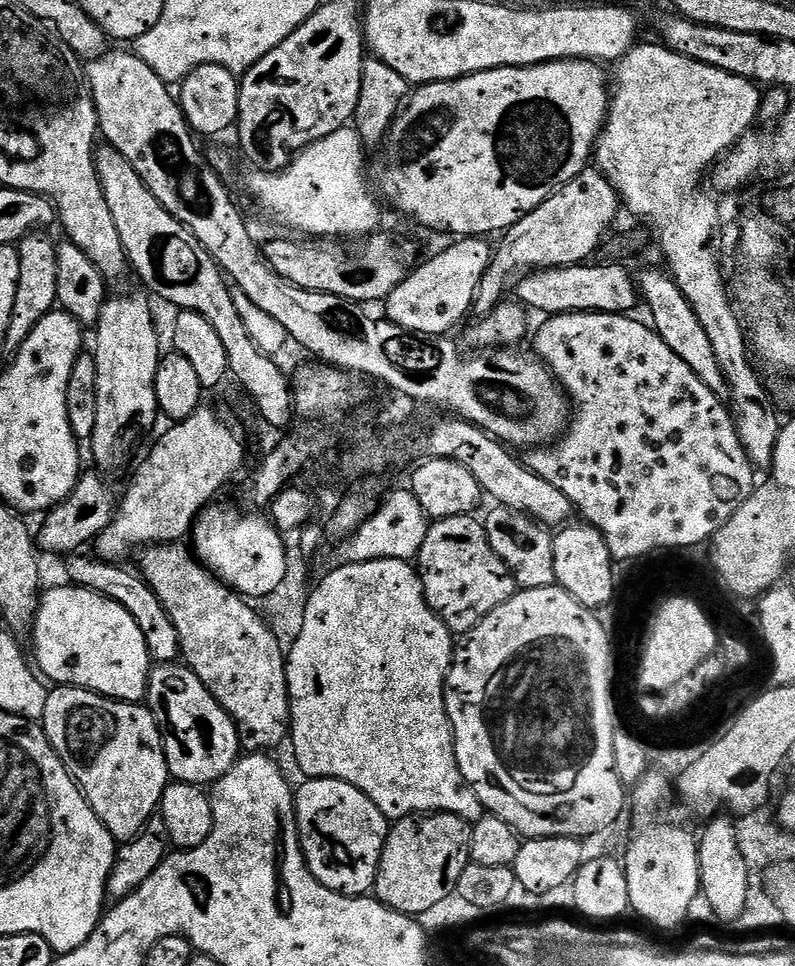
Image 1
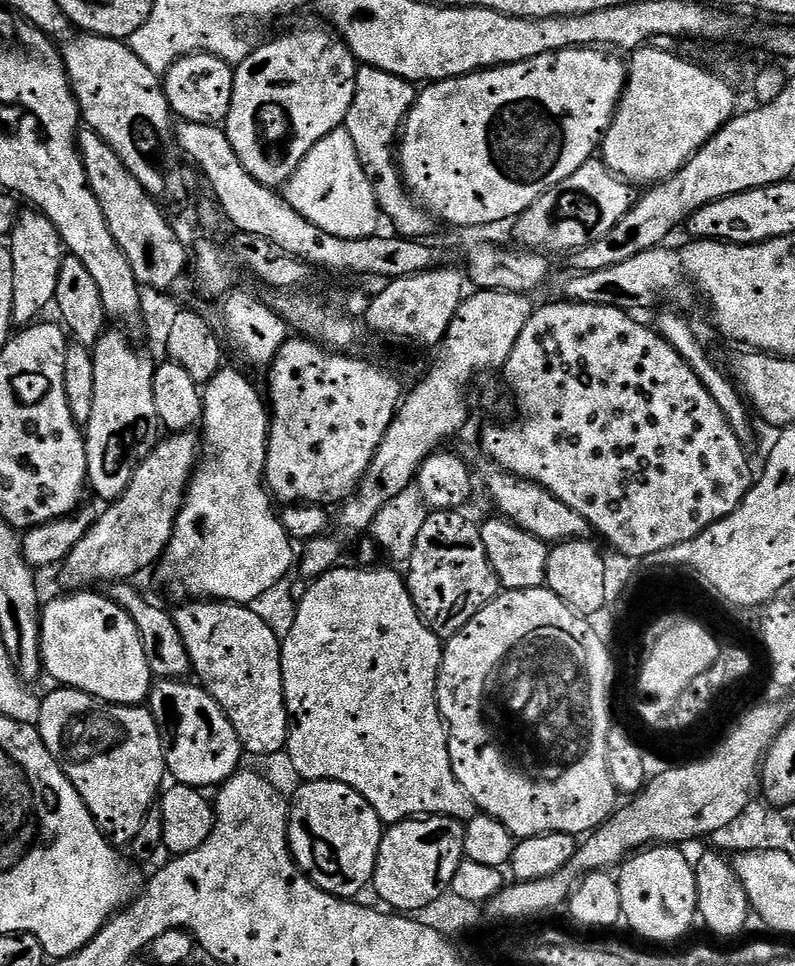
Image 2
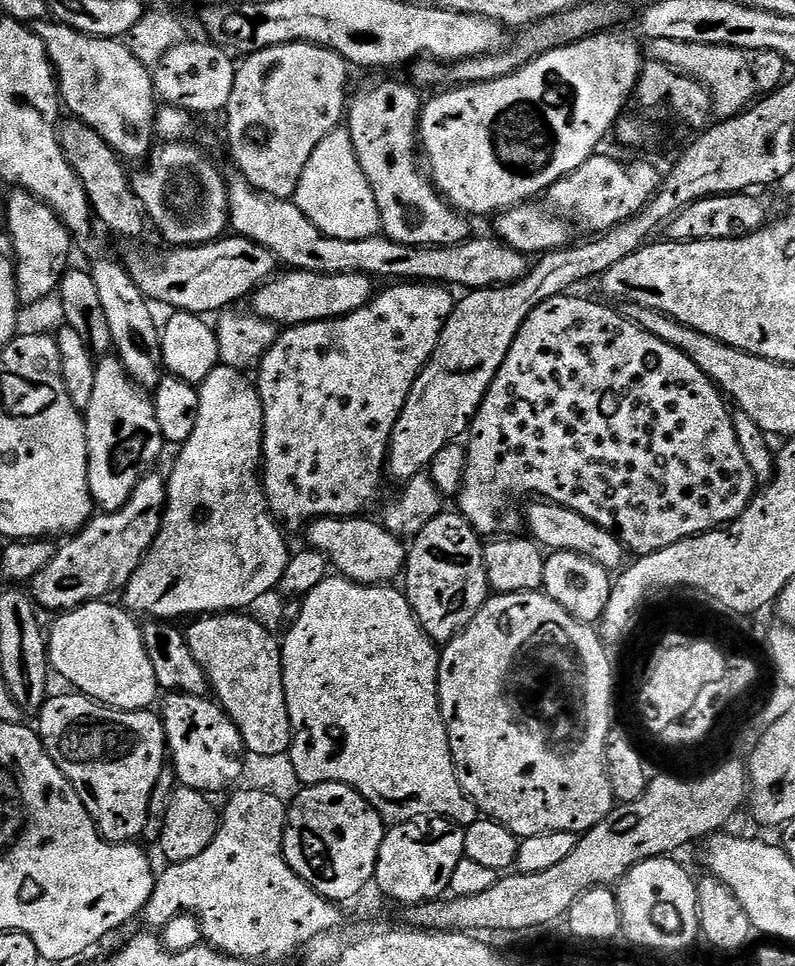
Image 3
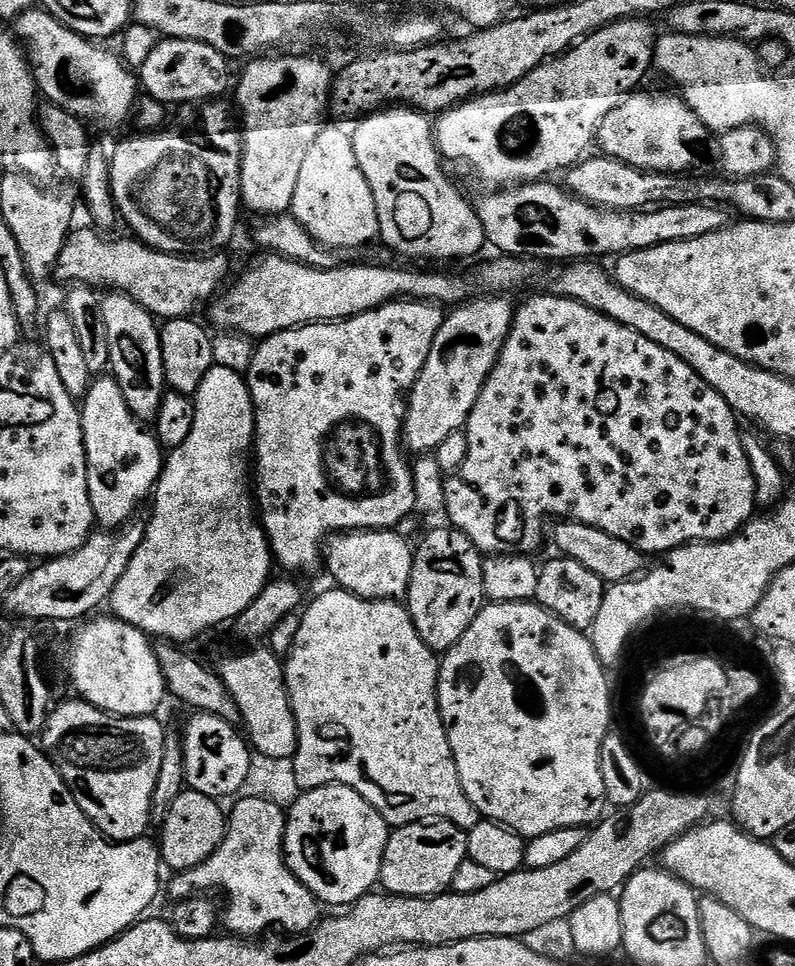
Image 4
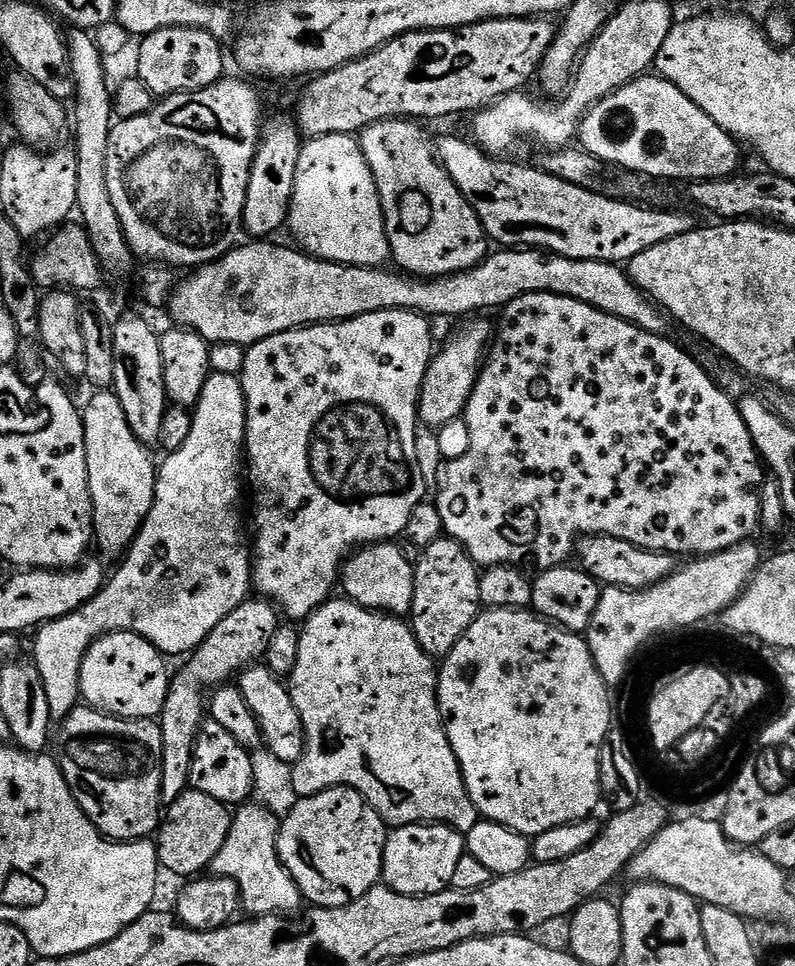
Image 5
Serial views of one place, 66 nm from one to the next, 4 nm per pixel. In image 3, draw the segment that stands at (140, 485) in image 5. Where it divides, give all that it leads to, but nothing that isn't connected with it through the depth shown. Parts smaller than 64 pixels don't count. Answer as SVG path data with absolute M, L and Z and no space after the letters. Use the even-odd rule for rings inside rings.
M109 354L97 363L94 395L82 415L88 439L88 485L93 505L101 513L116 512L126 506L138 482L149 475L148 467L166 451L154 406L149 393L134 383L115 355Z

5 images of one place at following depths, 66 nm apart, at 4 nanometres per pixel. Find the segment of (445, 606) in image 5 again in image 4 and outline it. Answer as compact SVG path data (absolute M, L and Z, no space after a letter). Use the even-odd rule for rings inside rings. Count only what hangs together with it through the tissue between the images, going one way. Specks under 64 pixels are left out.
M443 526L428 532L417 543L412 558L410 586L406 607L422 642L437 654L449 652L470 630L470 622L478 618L486 603L482 586L482 566L485 557L457 528Z

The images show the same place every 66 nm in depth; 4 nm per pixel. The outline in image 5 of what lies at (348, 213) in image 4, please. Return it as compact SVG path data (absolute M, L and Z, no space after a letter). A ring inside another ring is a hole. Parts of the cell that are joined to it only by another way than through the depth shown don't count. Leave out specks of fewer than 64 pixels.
M355 135L317 136L301 147L287 227L296 235L295 243L318 260L356 264L359 268L389 263L380 195Z

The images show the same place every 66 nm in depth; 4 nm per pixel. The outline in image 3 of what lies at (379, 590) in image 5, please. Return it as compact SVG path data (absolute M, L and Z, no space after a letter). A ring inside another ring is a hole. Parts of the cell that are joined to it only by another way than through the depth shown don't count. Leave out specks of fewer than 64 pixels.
M321 516L309 523L309 549L324 553L331 567L355 584L391 585L401 575L408 558L405 541L384 527L379 519L345 518L342 516Z

